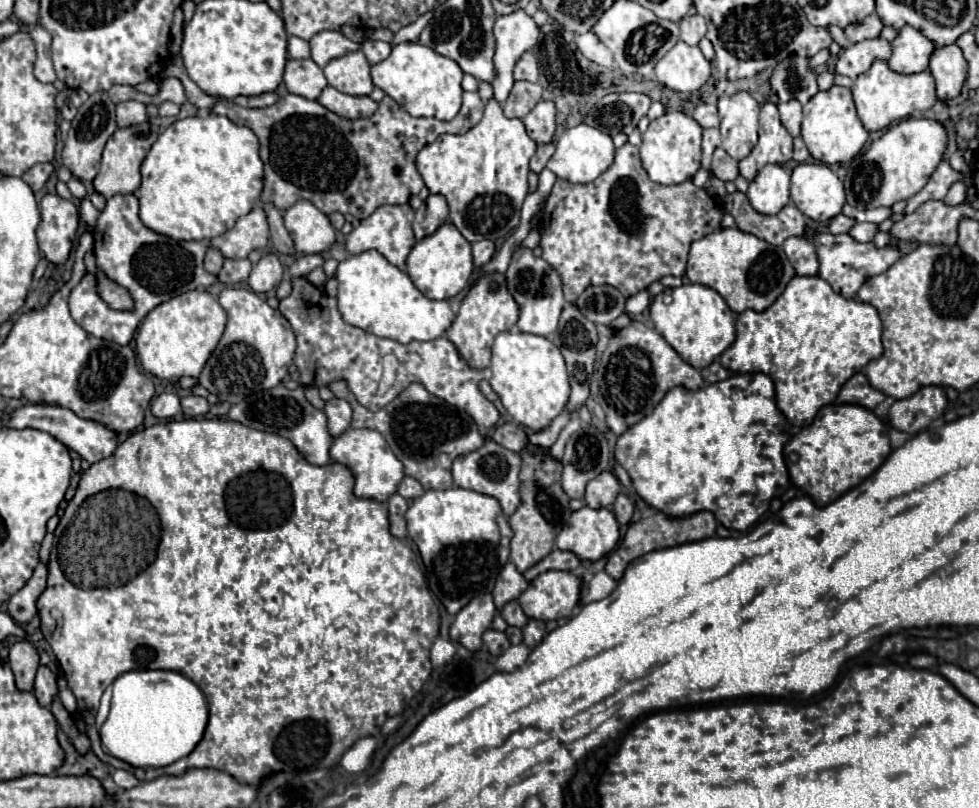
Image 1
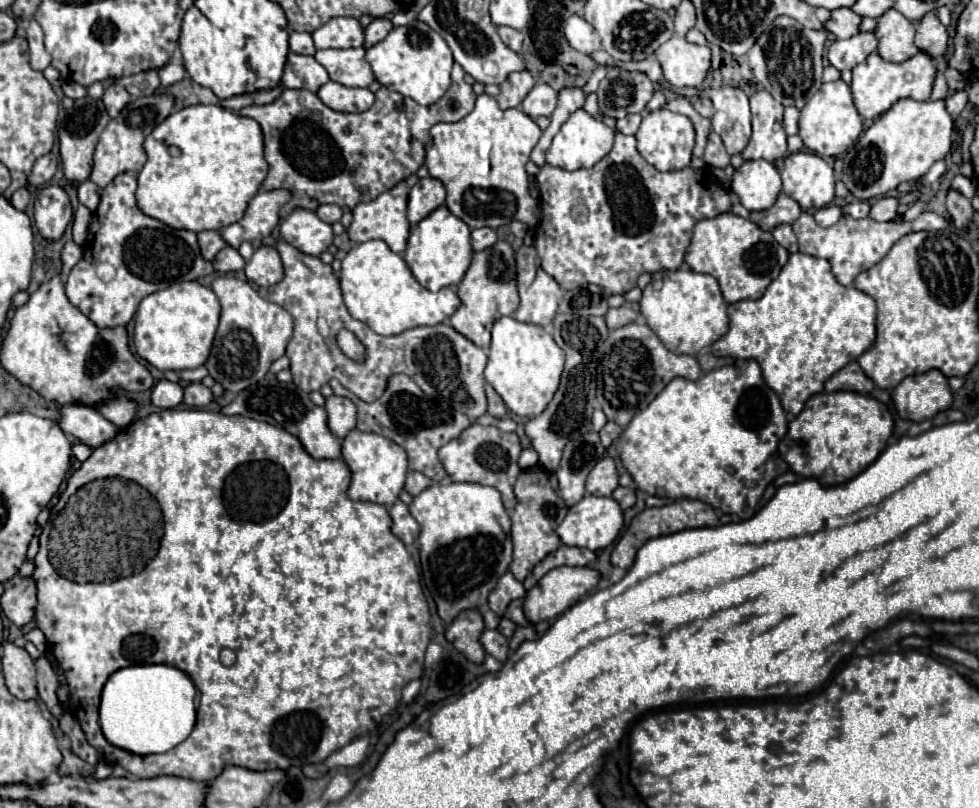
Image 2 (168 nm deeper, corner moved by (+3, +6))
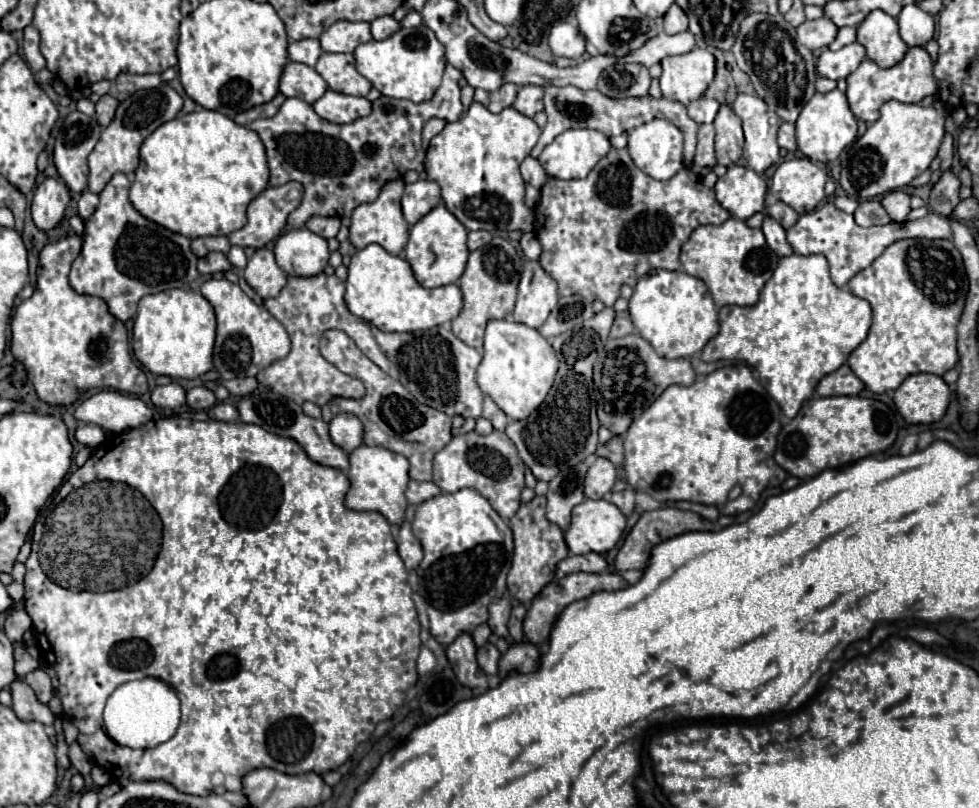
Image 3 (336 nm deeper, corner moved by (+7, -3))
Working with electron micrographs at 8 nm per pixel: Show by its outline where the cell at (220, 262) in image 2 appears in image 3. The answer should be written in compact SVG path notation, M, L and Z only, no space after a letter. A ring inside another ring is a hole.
M211 252L207 254L205 258L199 260L199 272L205 274L205 276L213 276L213 274L221 274L221 272L227 272L231 270L231 262L227 260L225 254L221 252Z

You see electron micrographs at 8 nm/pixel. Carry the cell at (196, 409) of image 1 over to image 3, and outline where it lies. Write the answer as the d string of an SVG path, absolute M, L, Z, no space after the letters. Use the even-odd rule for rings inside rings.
M195 386L187 392L187 406L191 410L207 410L215 404L215 394L203 386Z

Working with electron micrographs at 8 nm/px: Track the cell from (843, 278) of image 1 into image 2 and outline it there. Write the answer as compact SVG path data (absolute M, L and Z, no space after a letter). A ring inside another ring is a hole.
M803 211L801 217L793 223L793 231L797 235L799 241L799 251L807 253L807 255L815 255L815 257L823 257L831 263L833 275L837 277L839 283L843 285L851 285L853 279L865 271L871 269L875 263L879 263L889 249L893 247L895 241L899 241L903 235L913 233L913 231L939 231L939 229L947 229L949 221L943 215L937 215L933 211L923 211L915 221L885 221L879 223L871 217L867 219L853 219L843 215L835 225L831 227L819 227L813 219L813 215L809 211Z

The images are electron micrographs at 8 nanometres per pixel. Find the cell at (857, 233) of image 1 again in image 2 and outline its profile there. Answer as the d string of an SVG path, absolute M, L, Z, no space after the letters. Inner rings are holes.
M881 197L871 205L871 219L875 221L893 221L897 219L897 207L899 207L899 197Z

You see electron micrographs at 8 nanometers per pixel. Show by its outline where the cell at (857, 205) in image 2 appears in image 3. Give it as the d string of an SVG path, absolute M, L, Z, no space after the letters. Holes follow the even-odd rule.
M879 200L861 202L853 216L855 216L855 222L859 226L883 226L883 224L891 224L893 222L887 216L887 212L883 210L883 206L879 206Z

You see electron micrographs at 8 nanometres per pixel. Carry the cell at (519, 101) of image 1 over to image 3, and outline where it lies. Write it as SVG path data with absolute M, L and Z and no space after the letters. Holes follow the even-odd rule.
M503 84L495 94L489 94L491 96L489 110L497 114L497 112L513 106L513 102L517 98L517 92L519 92L519 86L515 86L515 84Z

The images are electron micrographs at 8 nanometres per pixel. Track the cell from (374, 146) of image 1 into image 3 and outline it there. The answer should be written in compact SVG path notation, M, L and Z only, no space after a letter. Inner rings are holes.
M447 64L443 84L433 100L413 104L409 100L381 96L373 102L373 112L369 116L349 124L323 120L315 114L313 106L301 98L287 98L275 116L253 120L249 128L259 134L267 150L271 170L269 186L281 186L293 180L305 188L303 202L289 214L287 226L303 228L311 216L349 216L359 204L373 202L387 182L403 178L409 170L423 172L423 124L429 118L443 118L447 122L457 122L461 118L463 104L457 84L459 78L461 72Z

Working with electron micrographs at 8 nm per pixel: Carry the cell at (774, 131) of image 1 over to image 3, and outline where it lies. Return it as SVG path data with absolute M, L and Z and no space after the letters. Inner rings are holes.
M739 94L733 102L733 110L743 120L743 158L747 160L747 166L757 174L767 172L779 162L777 130L783 120L771 112L759 96Z

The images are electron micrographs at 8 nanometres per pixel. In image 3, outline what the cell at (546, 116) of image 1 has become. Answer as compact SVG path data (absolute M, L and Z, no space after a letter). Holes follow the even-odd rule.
M523 86L513 102L513 108L521 114L533 118L537 112L543 112L543 88L539 86Z

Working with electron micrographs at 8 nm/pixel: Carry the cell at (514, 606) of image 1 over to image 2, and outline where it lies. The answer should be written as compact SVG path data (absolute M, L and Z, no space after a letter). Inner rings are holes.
M515 599L515 601L507 607L505 617L511 619L511 621L513 621L515 625L519 625L519 627L527 627L529 621L527 621L525 615L523 615L523 599Z

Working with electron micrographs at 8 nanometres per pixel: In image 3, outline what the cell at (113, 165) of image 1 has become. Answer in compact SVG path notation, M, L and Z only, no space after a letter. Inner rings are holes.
M161 84L155 90L139 90L131 98L121 102L113 122L103 130L97 146L89 154L89 170L91 170L91 174L89 174L89 192L101 194L101 190L107 186L107 182L119 172L133 174L139 166L141 142L149 134L153 134L161 124L173 120L179 114L181 106L183 106L181 96L169 84Z

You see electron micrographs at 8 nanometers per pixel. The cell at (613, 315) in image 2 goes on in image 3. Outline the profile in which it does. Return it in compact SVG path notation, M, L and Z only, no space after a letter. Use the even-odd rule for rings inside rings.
M617 314L609 336L611 338L621 338L621 336L627 336L627 334L633 334L633 332L635 332L635 326L633 326L631 318L627 314Z

